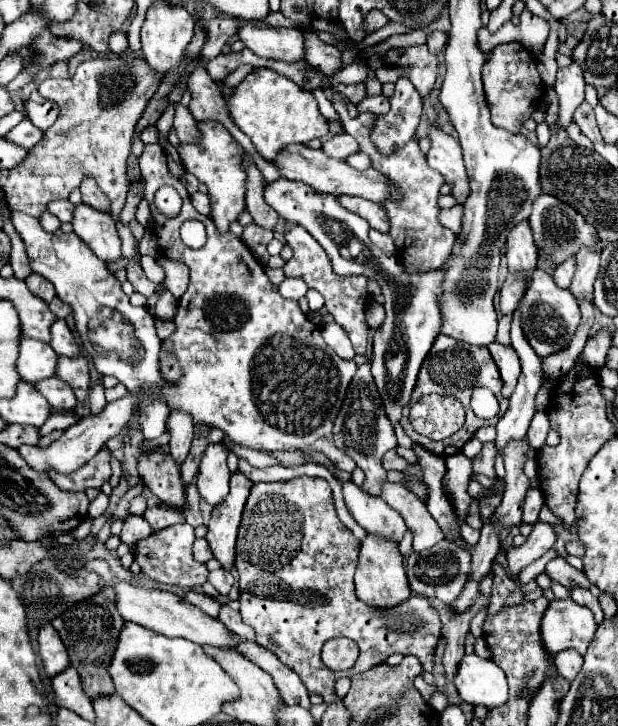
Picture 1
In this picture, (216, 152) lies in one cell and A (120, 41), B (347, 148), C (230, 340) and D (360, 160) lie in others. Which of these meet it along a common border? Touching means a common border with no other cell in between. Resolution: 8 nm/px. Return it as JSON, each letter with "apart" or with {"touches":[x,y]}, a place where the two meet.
{"A":"apart","B":"apart","C":{"touches":[216,226]},"D":"apart"}

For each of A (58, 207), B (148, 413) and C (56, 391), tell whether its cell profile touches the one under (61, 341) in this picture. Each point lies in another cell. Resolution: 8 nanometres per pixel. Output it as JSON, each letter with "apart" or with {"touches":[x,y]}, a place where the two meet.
{"A":"apart","B":{"touches":[79,342]},"C":"apart"}

